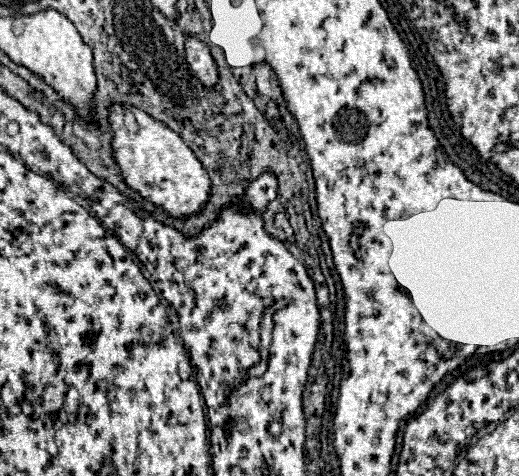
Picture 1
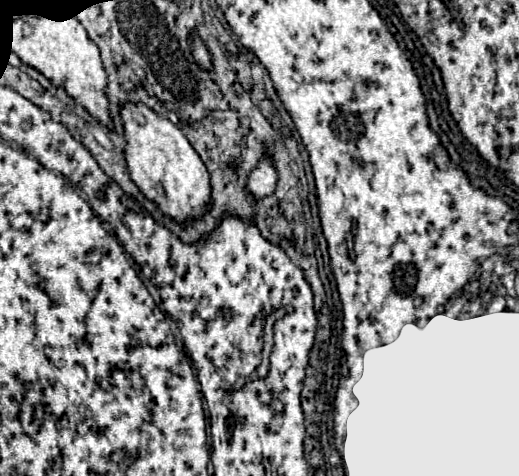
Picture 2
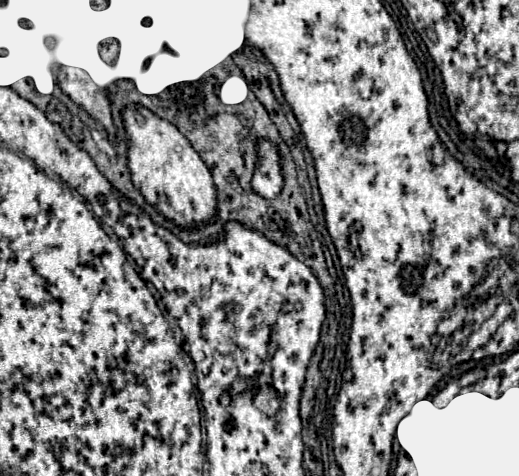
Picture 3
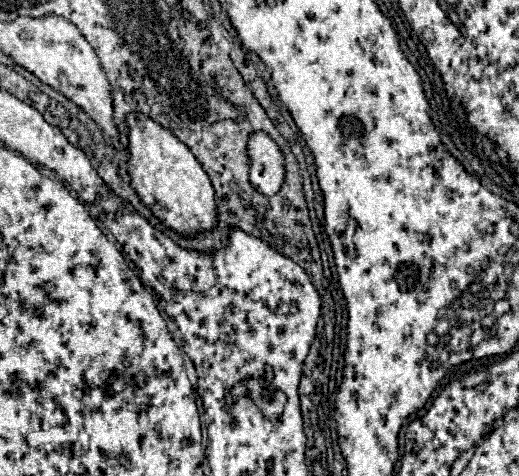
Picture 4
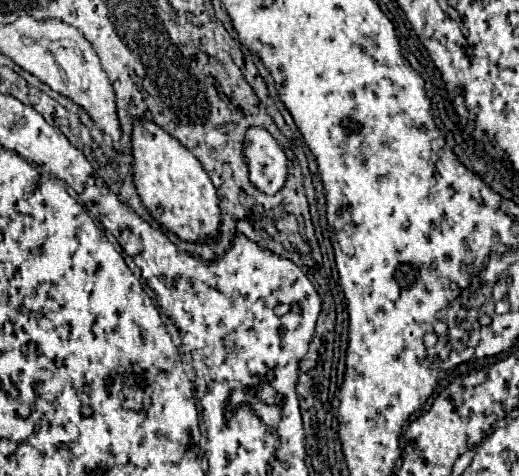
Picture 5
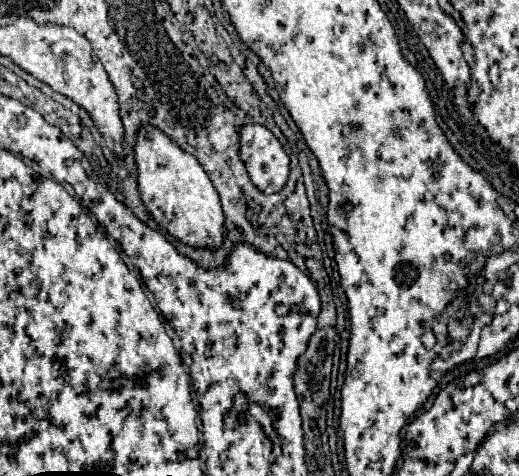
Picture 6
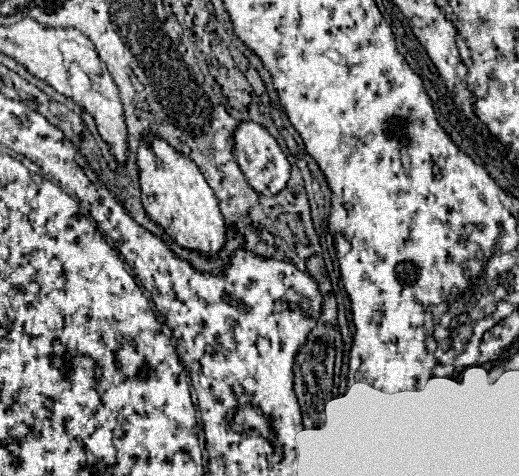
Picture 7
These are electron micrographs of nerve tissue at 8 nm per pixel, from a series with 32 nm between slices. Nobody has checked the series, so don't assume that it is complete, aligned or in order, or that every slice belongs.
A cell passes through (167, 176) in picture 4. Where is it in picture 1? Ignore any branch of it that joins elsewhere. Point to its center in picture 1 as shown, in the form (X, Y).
(159, 165)

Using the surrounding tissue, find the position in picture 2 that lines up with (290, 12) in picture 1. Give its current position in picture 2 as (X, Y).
(283, 17)

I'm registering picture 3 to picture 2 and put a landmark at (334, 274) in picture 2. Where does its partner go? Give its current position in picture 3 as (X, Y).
(343, 272)

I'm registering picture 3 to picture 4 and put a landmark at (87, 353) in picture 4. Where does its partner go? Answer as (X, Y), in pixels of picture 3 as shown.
(89, 350)

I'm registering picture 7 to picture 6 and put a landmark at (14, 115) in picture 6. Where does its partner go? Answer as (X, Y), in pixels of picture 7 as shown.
(17, 117)

